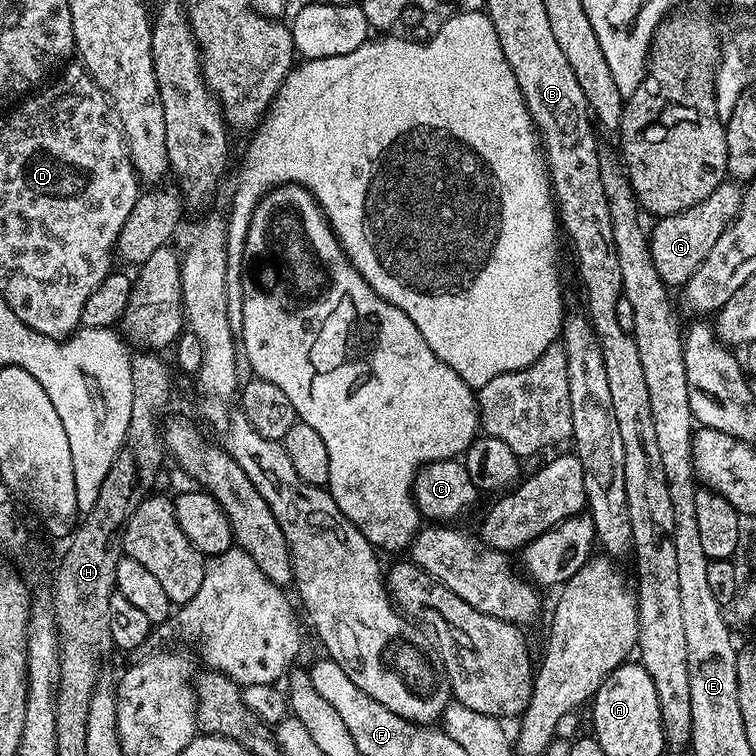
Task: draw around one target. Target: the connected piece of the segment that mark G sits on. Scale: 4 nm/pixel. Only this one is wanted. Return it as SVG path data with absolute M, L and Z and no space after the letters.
M725 182L719 184L710 194L710 198L702 198L698 206L690 206L690 210L666 216L655 221L650 228L650 247L652 261L662 282L669 289L679 289L706 262L710 250L714 250L714 242L722 238L724 231L731 226L732 221L740 215L742 188L739 183Z

